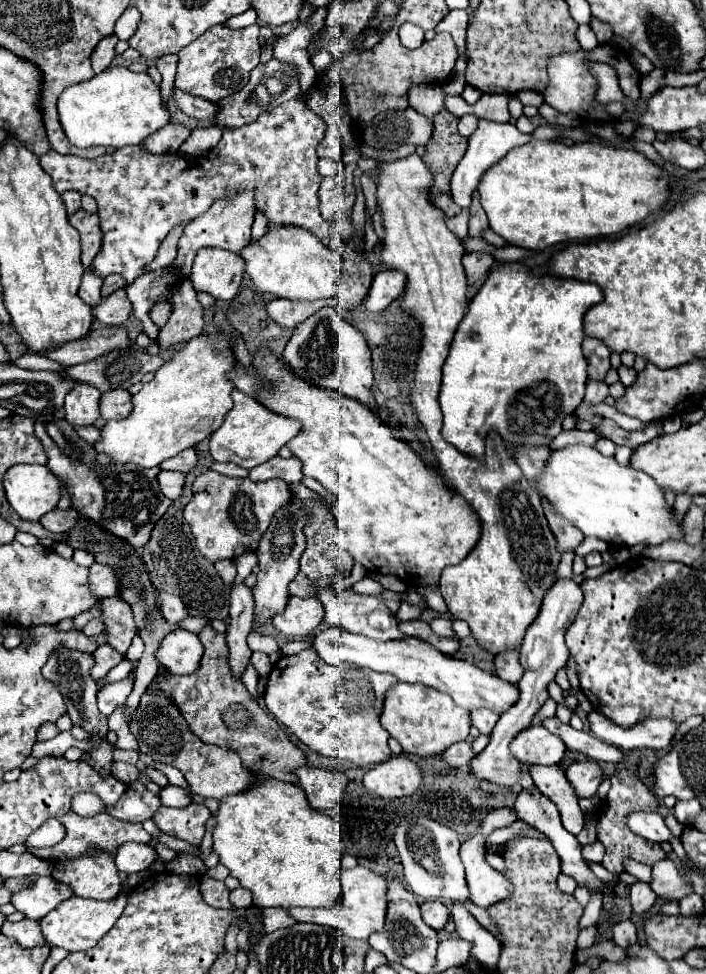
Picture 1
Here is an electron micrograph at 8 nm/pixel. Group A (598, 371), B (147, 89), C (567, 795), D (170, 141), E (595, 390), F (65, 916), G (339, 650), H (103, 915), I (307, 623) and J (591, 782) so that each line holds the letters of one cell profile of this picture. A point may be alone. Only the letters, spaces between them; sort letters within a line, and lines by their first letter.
A
B
C
D
E
F H
G
I
J

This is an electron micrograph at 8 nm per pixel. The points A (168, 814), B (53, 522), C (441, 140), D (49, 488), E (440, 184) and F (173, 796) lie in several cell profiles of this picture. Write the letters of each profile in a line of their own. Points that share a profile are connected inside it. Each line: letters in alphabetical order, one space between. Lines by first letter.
A
B
C E
D
F

